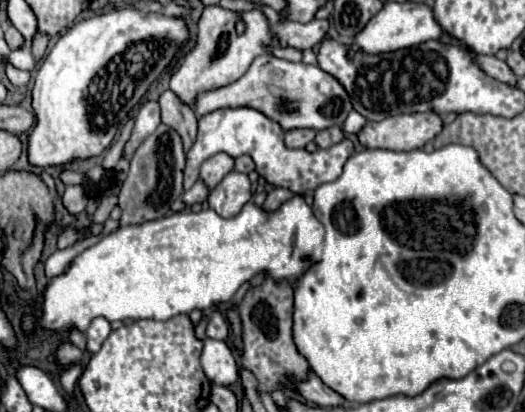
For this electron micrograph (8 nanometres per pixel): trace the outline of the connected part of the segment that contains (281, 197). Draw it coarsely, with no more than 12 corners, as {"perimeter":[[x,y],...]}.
{"perimeter":[[272,188],[264,202],[264,210],[276,210],[294,192],[288,188]]}

